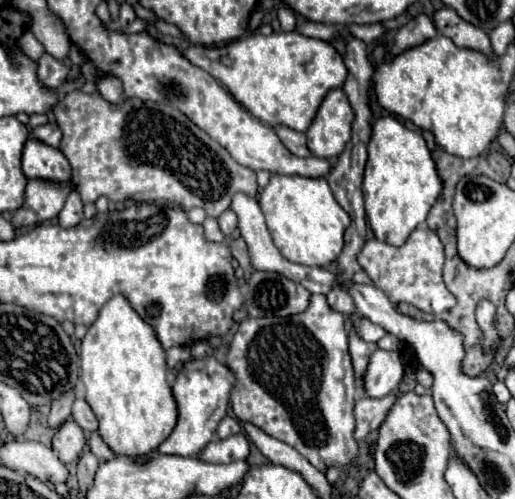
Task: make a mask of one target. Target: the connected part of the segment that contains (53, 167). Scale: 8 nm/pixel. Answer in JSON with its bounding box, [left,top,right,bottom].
[22,138,72,182]

